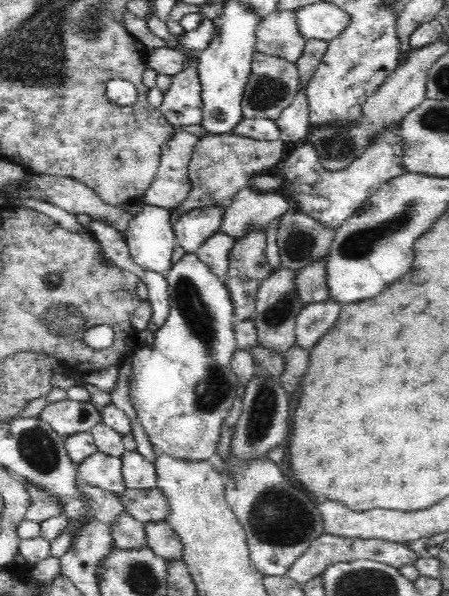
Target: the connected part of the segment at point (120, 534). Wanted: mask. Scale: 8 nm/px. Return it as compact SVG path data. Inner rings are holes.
M126 511L121 512L109 526L114 539L114 547L133 550L133 548L147 545L145 523L136 520Z

